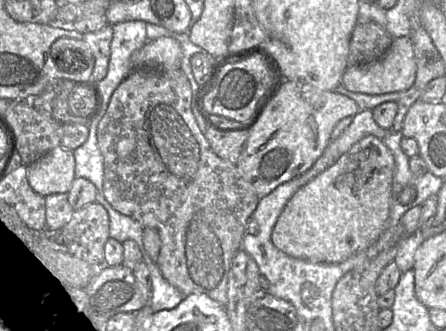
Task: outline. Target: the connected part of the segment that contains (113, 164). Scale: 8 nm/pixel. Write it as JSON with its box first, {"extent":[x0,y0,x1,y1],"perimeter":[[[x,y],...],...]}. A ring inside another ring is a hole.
{"extent":[97,70,260,308],"perimeter":[[[133,70],[120,83],[97,128],[98,147],[104,163],[102,193],[113,209],[133,218],[144,228],[158,231],[161,245],[155,264],[169,284],[184,296],[206,294],[226,308],[232,259],[242,247],[246,222],[251,219],[260,198],[242,178],[236,165],[213,152],[195,120],[191,103],[191,86],[182,70]],[[121,140],[134,144],[130,160],[122,160],[116,153]]]}

